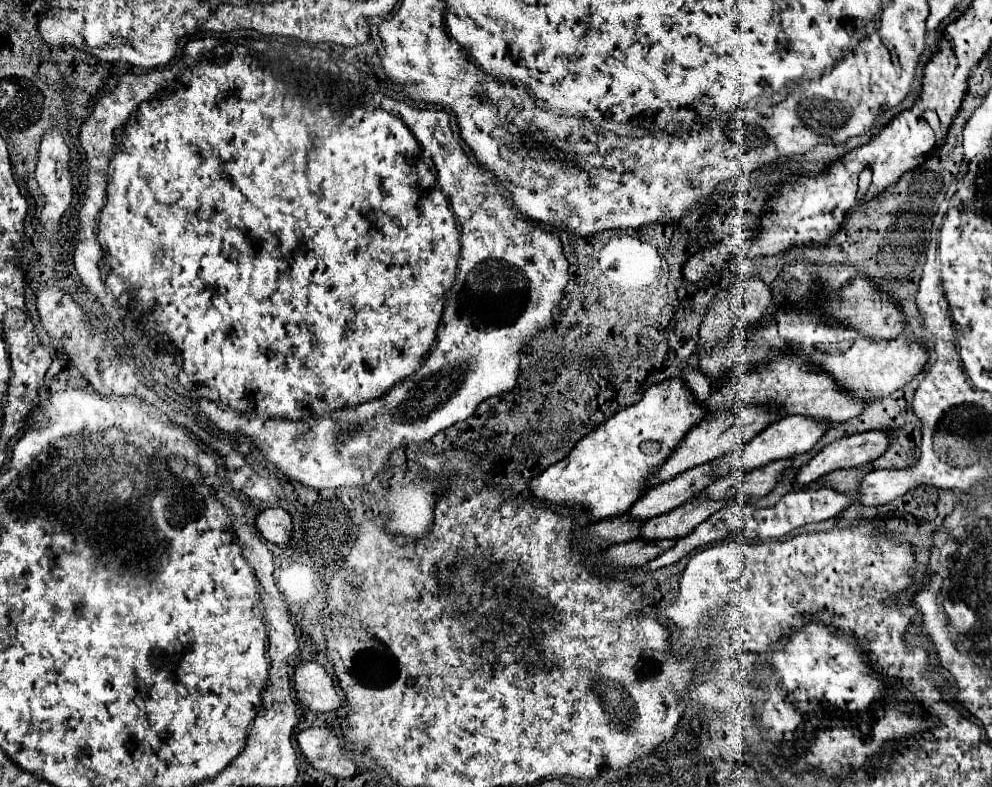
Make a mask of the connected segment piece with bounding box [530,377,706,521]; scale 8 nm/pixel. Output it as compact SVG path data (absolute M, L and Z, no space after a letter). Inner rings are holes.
M672 377L662 383L656 383L644 391L644 395L638 403L618 411L616 415L606 419L602 425L598 425L594 431L584 435L576 443L576 447L568 453L566 459L548 467L542 475L532 479L530 489L536 497L542 497L552 503L584 505L592 513L592 521L628 513L630 505L636 503L644 495L652 473L656 473L656 469L660 469L660 465L666 461L666 457L670 457L672 451L676 449L676 445L684 439L688 429L692 429L696 423L700 423L704 419L704 415L706 415L706 411L700 405L696 405L692 391L686 387L686 383L682 379Z

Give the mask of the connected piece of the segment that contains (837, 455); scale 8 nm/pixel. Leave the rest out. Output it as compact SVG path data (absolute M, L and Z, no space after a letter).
M884 429L866 431L852 437L842 437L824 447L808 465L800 469L796 481L808 485L836 469L850 469L876 461L888 449L888 433Z

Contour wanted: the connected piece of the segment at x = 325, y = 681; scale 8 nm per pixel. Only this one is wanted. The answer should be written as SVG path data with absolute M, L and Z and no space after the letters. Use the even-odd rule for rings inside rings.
M301 661L294 671L294 689L298 701L314 713L336 711L342 707L332 677L315 661Z

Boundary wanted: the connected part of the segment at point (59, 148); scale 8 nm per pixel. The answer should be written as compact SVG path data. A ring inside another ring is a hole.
M50 131L42 139L36 165L36 181L46 195L46 205L42 209L40 221L44 221L48 233L60 225L60 217L72 201L72 183L68 171L68 147L62 135Z

